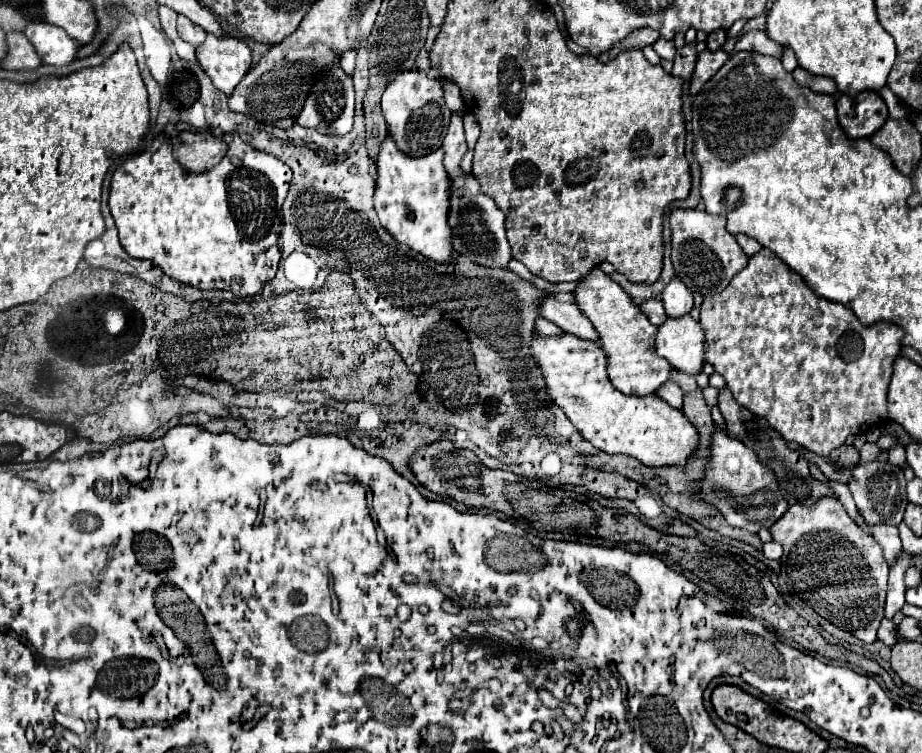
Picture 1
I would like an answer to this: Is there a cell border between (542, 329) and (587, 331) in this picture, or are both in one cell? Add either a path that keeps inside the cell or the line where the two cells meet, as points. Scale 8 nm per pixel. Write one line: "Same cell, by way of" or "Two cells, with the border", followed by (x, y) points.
Two cells, with the border (540, 316), (551, 320), (551, 323), (554, 323), (566, 332)

